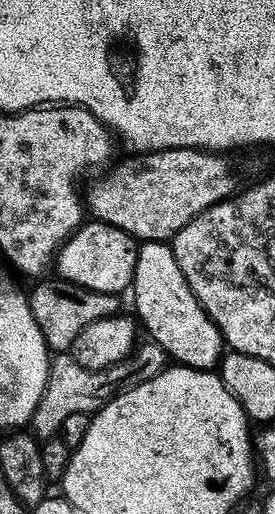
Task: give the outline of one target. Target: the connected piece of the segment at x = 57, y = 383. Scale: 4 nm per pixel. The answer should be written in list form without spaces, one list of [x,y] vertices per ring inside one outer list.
[[[152,341],[145,342],[139,342],[129,355],[104,369],[88,369],[70,353],[55,354],[50,361],[46,388],[32,420],[33,434],[39,440],[53,439],[61,432],[64,421],[71,413],[93,416],[95,411],[111,403],[118,395],[123,395],[136,385],[144,385],[144,381],[152,381],[152,377],[166,370],[168,356],[164,348]]]

